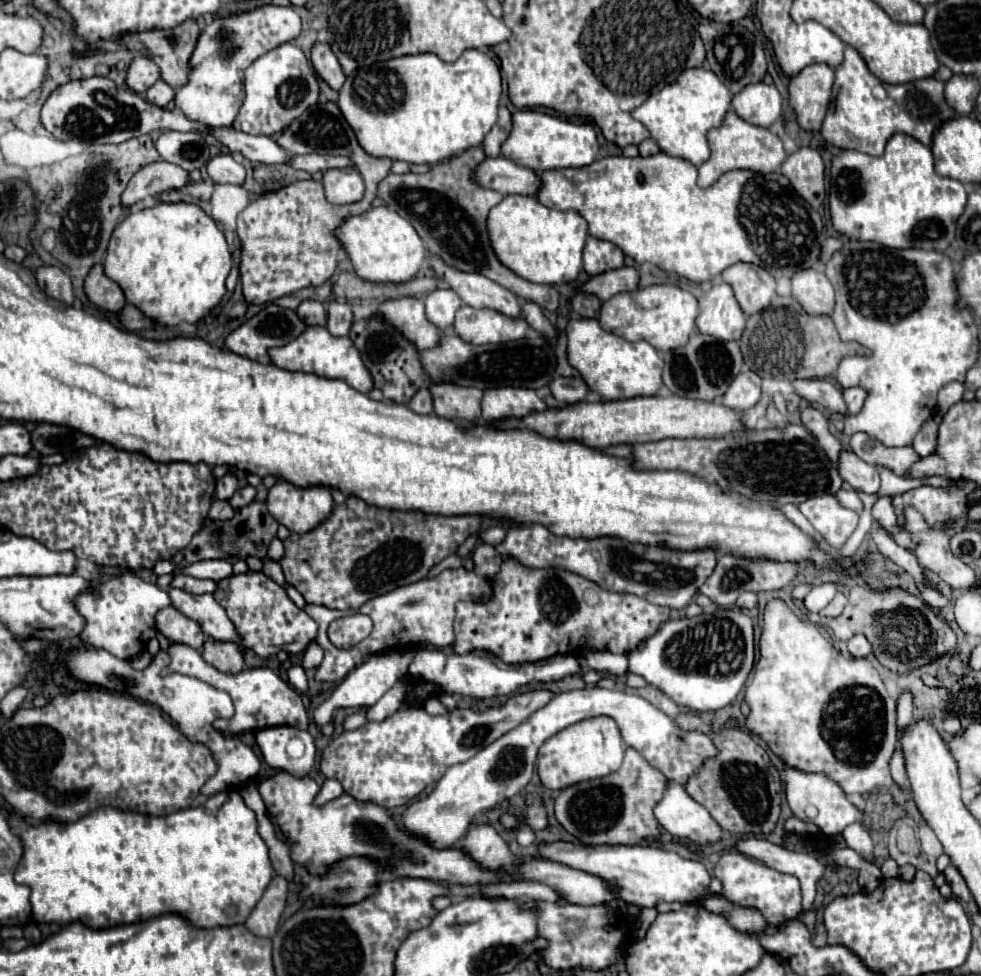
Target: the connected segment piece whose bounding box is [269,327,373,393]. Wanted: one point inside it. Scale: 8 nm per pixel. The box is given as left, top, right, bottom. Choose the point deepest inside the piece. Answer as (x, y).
(316, 351)

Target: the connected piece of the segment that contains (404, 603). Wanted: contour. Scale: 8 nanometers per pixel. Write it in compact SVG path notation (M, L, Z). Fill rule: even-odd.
M459 567L459 569L445 569L435 577L421 579L413 585L403 585L401 589L393 589L381 597L369 599L365 605L361 605L357 611L333 611L321 605L305 605L307 615L311 615L319 623L319 633L315 643L325 651L325 657L321 665L315 671L315 681L329 681L329 683L339 683L347 677L351 669L355 669L359 663L363 663L369 655L389 651L389 647L419 647L419 645L433 645L437 649L449 647L455 641L453 635L453 617L455 617L455 603L461 599L481 599L481 597L491 597L491 583L473 571ZM349 613L363 613L369 615L373 621L373 631L369 633L367 639L363 639L359 645L343 651L337 649L329 637L327 637L327 627L333 619L345 617Z

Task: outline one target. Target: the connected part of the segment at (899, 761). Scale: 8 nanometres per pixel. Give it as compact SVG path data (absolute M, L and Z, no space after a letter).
M901 743L895 745L895 753L891 757L891 775L893 775L893 781L901 787L907 787L909 785L909 779L907 779L907 773L905 773L905 757L901 757Z

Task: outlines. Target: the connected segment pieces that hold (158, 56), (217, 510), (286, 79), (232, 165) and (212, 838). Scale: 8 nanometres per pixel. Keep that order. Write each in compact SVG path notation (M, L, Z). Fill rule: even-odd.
M193 19L181 23L179 27L171 29L171 31L145 31L145 33L129 33L123 35L119 39L119 43L125 43L131 51L147 55L149 59L153 59L159 67L161 67L161 79L171 85L173 89L179 89L181 85L187 85L187 77L189 77L189 59L191 53L195 51L195 43L199 37L199 27Z
M213 501L213 505L211 505L211 511L209 511L209 519L213 519L213 521L225 521L225 519L229 519L229 517L233 517L233 507L229 505L229 501Z
M283 43L277 49L261 55L245 69L245 101L233 127L249 135L273 135L283 131L293 119L297 119L317 101L319 83L313 67L297 45Z
M231 155L213 157L207 165L207 173L217 185L223 185L223 183L243 185L245 183L245 167L237 163Z
M237 791L217 793L201 807L183 809L165 817L101 807L73 823L43 821L31 825L17 813L9 813L9 827L23 843L23 857L15 869L15 881L31 889L33 919L41 925L81 921L93 929L101 929L147 921L165 913L179 913L200 928L244 924L273 877L269 849L257 833L255 813Z

